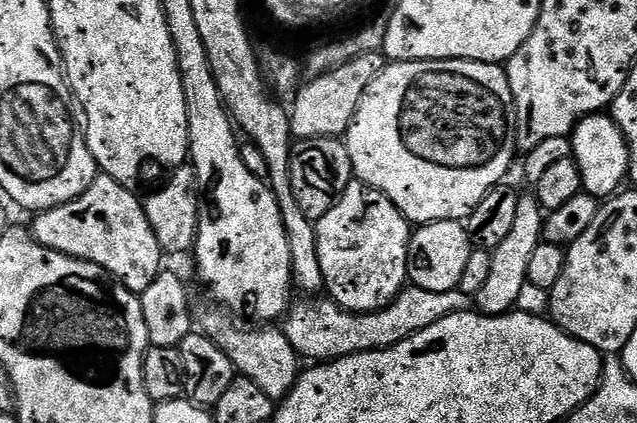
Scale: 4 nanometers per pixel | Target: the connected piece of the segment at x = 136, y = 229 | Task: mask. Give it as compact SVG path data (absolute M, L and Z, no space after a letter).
M101 173L82 196L39 211L30 223L32 236L54 252L98 264L131 294L144 294L160 274L162 251L150 220L146 220L143 201L132 193L129 187Z

